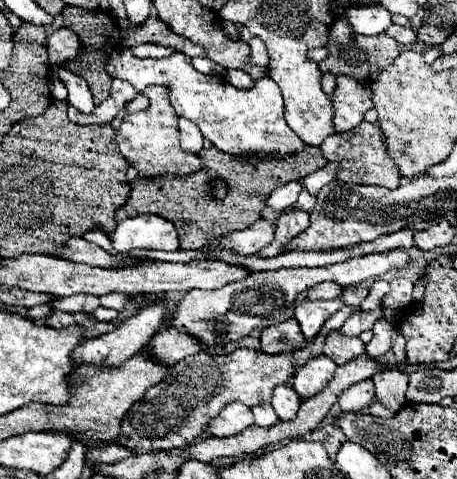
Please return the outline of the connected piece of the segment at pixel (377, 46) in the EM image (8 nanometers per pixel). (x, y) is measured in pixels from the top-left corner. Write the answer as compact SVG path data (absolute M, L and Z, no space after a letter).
M346 16L336 20L334 26L330 28L330 36L328 36L326 48L328 48L328 58L320 62L320 70L322 72L330 72L334 76L348 74L350 78L356 78L362 84L374 82L380 76L380 72L384 72L402 50L402 46L394 38L390 38L386 34L364 36L364 34L354 32L350 28L350 22L348 22Z

